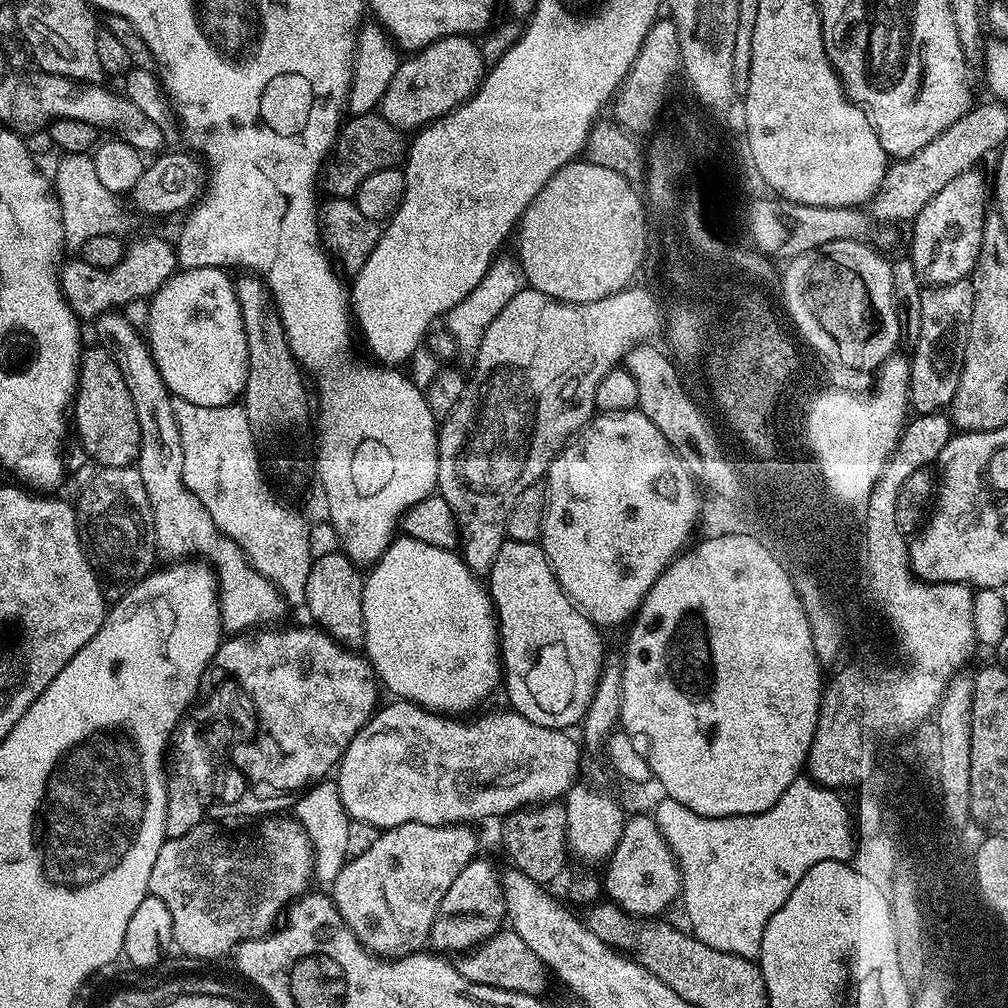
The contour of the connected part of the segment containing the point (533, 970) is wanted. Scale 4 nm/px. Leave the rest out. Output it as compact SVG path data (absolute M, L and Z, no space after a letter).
M501 930L494 936L488 937L480 943L457 951L456 957L450 962L462 978L470 978L470 982L478 982L482 986L494 986L511 992L524 992L528 996L540 996L544 988L546 969L544 963L518 938L518 934L511 930Z

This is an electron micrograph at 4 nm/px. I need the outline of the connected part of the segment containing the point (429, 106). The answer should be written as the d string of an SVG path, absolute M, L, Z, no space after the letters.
M464 34L443 36L440 40L435 40L430 46L401 59L398 70L394 70L394 78L390 78L390 86L386 86L386 94L380 100L379 115L383 116L384 120L390 122L390 126L395 128L419 130L431 124L433 120L442 118L447 112L453 112L459 104L466 103L479 88L481 80L486 75L484 56L480 53L479 46L472 40L475 39Z

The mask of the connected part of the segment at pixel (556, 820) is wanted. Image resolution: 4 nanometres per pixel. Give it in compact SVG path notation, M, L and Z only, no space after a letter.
M540 802L535 806L529 806L508 813L503 817L504 824L504 848L508 851L508 856L512 859L511 867L515 871L526 874L534 883L541 886L551 885L551 880L556 880L565 871L564 863L570 857L568 847L568 831L566 830L566 810L563 803L560 802Z

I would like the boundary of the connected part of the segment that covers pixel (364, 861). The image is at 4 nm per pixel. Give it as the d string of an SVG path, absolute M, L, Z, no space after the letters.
M410 822L403 824L397 828L389 828L381 831L380 836L365 852L360 852L351 857L348 863L344 865L343 870L338 874L338 878L330 885L330 895L332 901L336 904L336 909L342 914L344 924L351 929L359 940L364 944L364 947L377 955L387 957L397 957L407 955L410 952L421 951L429 943L432 935L432 923L438 914L438 906L442 906L442 898L446 898L446 890L450 890L450 885L454 883L454 878L458 878L458 874L462 874L462 870L471 860L477 859L476 852L476 832L475 827L469 826L467 823L461 824L443 824L442 826L426 826L418 822Z

